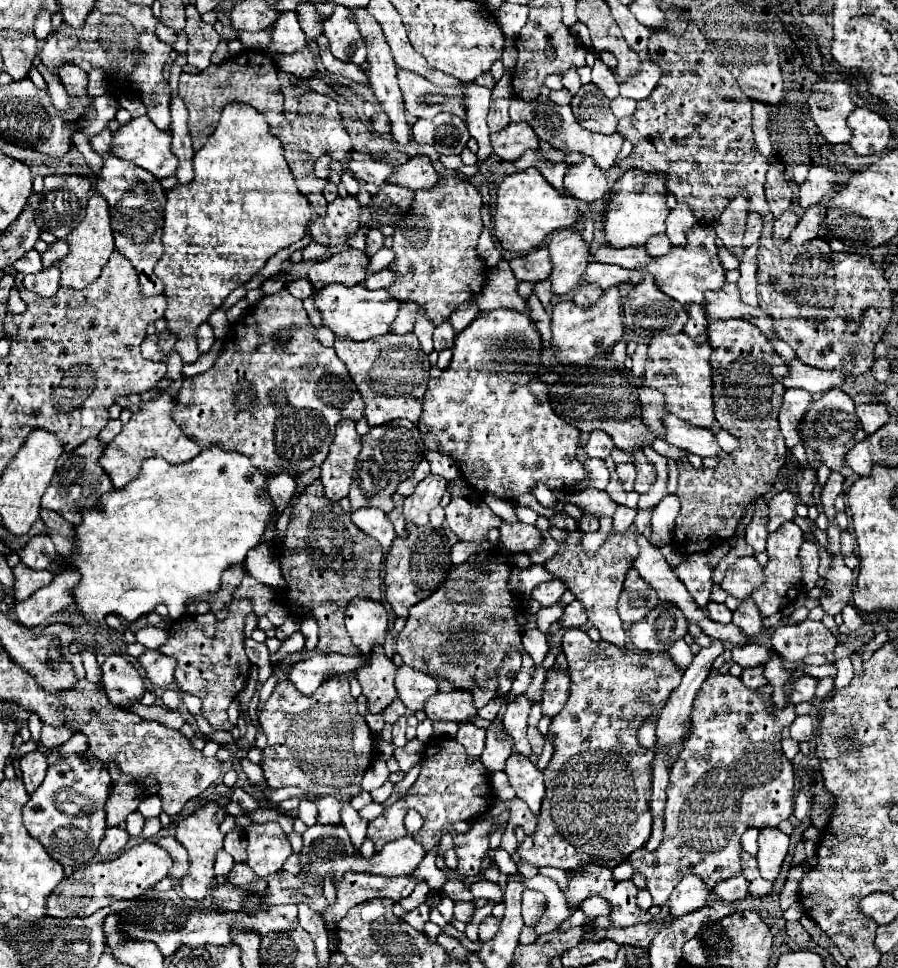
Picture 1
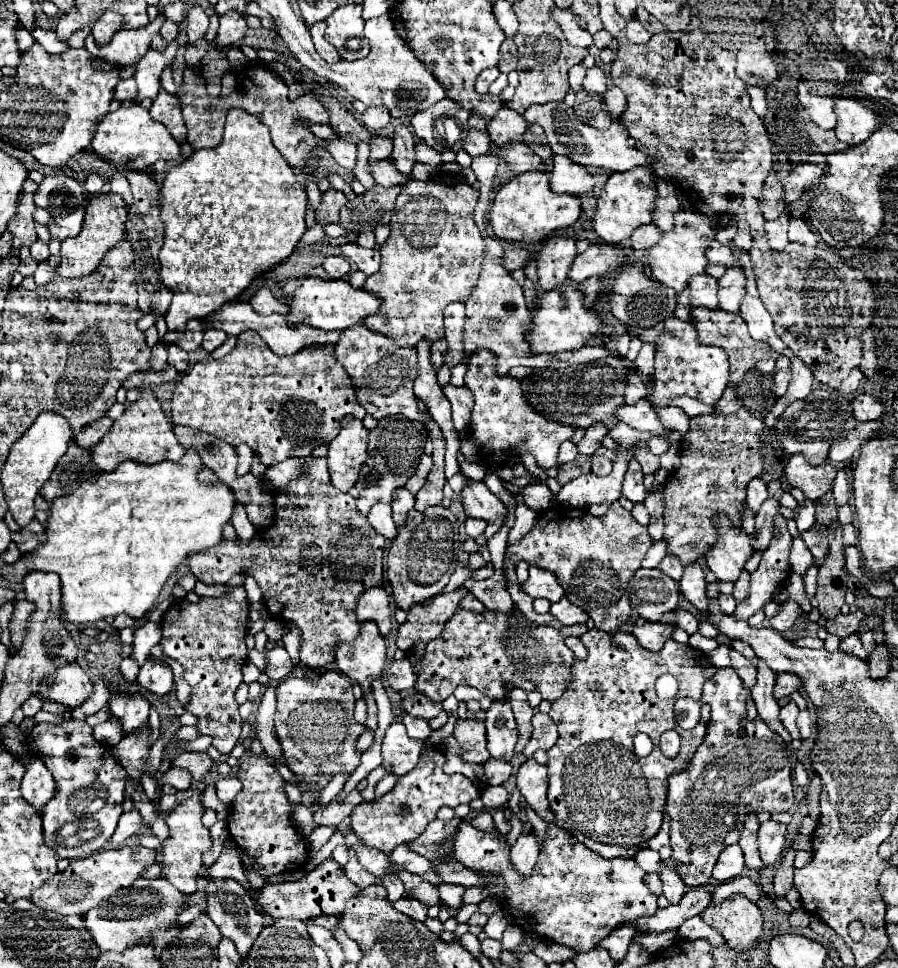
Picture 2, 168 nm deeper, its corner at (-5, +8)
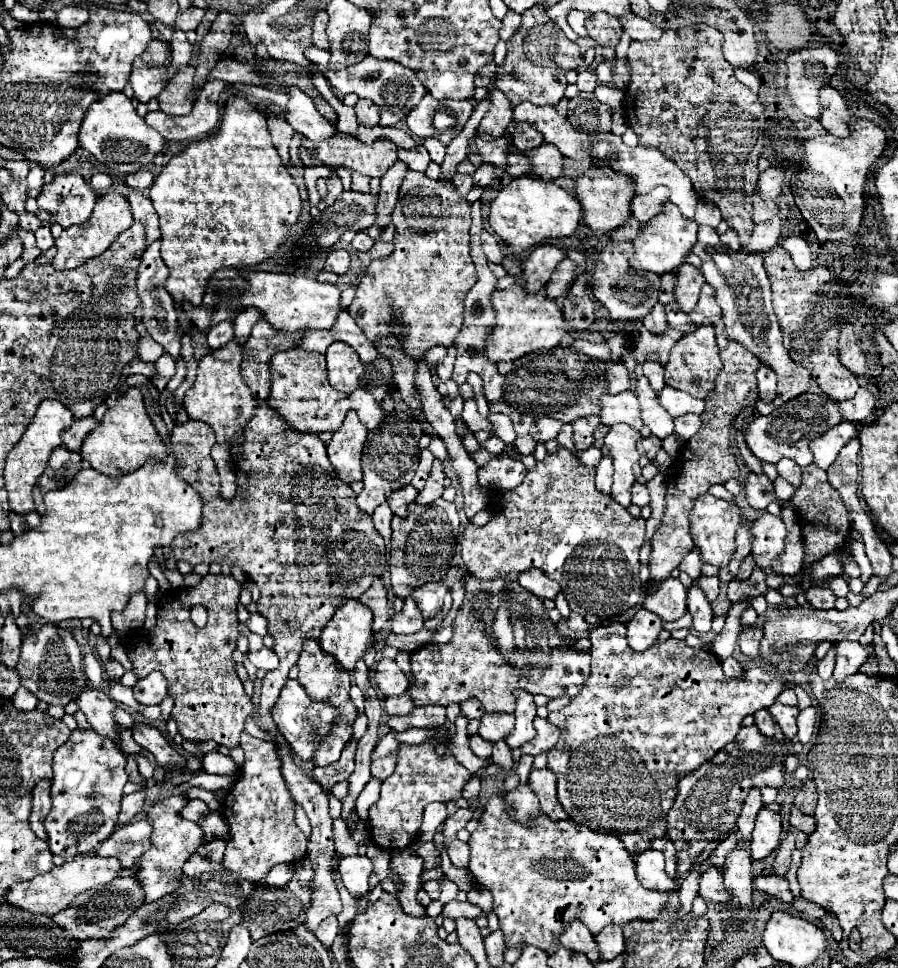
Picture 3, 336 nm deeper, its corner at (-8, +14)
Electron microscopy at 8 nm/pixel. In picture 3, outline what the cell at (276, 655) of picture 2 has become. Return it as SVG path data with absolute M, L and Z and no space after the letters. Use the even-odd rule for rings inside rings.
M261 648L259 652L249 652L247 656L249 656L249 660L251 660L257 668L261 668L261 670L265 670L265 672L275 670L275 668L279 666L277 654L275 654L273 650L269 650L269 648Z

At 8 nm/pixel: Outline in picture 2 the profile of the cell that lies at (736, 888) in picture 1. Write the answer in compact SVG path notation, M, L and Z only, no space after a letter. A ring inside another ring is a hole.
M732 844L732 846L726 846L714 866L714 872L712 872L712 878L716 882L724 882L724 880L732 880L732 878L738 878L746 872L746 866L744 866L744 856L740 854L740 846L738 844Z

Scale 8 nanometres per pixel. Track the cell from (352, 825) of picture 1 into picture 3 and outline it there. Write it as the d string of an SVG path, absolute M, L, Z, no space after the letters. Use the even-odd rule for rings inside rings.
M349 856L341 858L339 862L339 874L345 884L345 888L351 892L351 896L361 898L367 894L367 882L369 874L373 870L373 864L367 856Z

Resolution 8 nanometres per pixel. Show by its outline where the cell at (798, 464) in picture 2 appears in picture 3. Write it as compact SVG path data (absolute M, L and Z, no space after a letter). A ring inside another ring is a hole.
M811 464L811 468L803 468L801 486L791 496L791 502L795 504L797 518L801 522L803 546L805 546L805 566L819 562L823 556L845 546L845 542L849 538L849 530L851 530L848 511L839 492L831 488L825 470L817 468L815 464Z

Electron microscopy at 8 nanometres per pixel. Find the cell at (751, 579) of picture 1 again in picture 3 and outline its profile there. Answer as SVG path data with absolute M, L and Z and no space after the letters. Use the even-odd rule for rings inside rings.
M703 494L695 500L695 506L689 514L689 532L691 538L695 542L695 548L701 552L701 560L707 564L715 564L715 566L725 566L731 560L731 552L735 548L735 532L737 532L737 524L739 524L741 516L739 516L739 508L735 502L729 500L719 500L711 494Z

